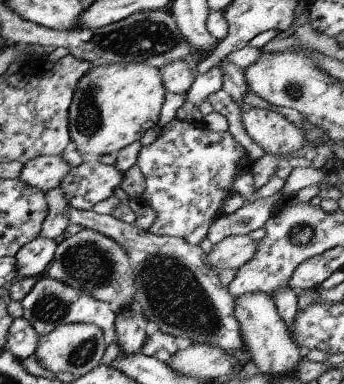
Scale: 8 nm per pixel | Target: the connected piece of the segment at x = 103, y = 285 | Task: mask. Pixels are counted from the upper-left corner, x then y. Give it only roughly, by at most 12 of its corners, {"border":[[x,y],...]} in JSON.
{"border":[[82,228],[57,244],[44,275],[133,305],[128,255]]}

